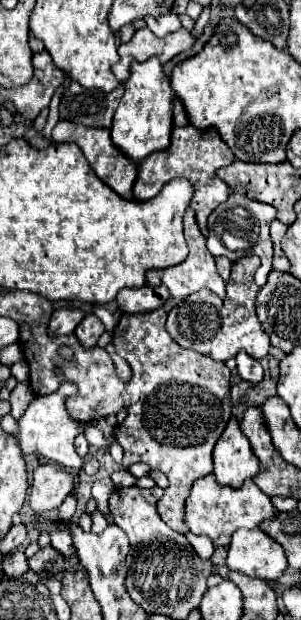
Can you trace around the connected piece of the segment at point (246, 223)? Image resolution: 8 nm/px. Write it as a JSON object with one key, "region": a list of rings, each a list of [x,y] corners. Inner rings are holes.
{"region":[[[231,192],[227,202],[223,202],[211,216],[209,216],[209,238],[207,238],[207,248],[213,256],[227,256],[231,262],[237,260],[237,252],[225,248],[221,236],[223,232],[229,232],[231,236],[243,238],[249,242],[249,254],[255,254],[263,262],[263,284],[267,282],[267,276],[271,272],[271,260],[273,260],[273,242],[269,236],[269,224],[275,220],[275,208],[271,204],[261,204],[255,200],[249,200],[237,192]]]}

